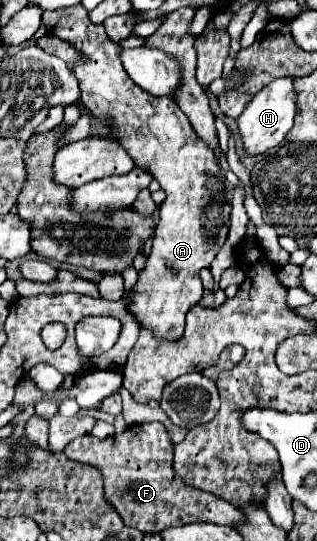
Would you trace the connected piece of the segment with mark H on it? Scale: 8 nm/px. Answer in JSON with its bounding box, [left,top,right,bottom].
[238,77,296,155]

